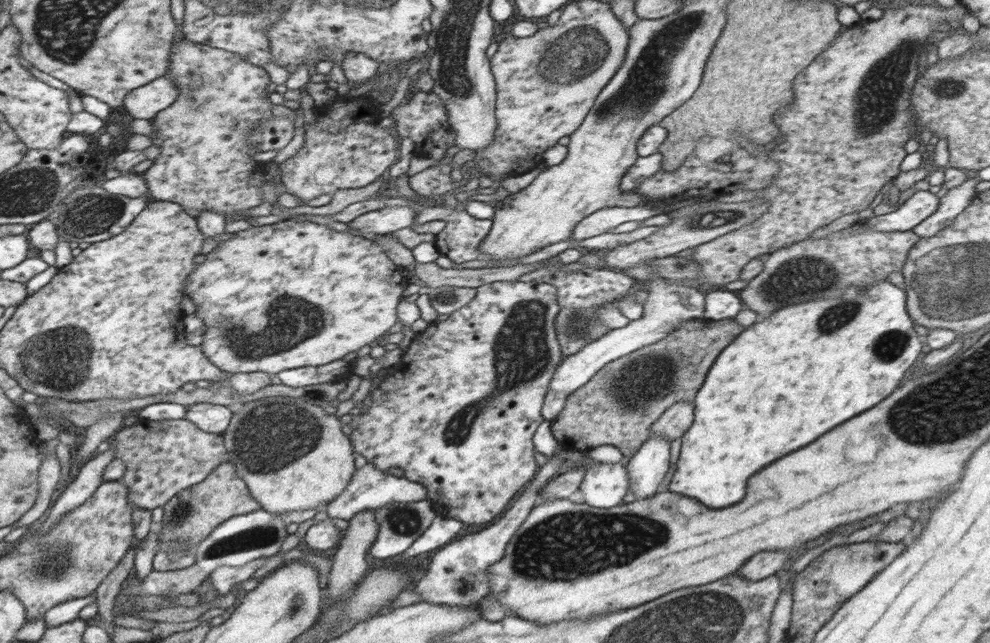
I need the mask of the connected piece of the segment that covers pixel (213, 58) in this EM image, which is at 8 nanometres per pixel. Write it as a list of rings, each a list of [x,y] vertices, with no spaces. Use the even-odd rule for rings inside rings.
[[[183,38],[175,45],[176,46],[172,46],[172,58],[170,58],[170,66],[168,66],[166,73],[169,78],[173,78],[173,80],[175,80],[175,84],[177,84],[177,88],[179,88],[179,95],[168,108],[161,110],[155,116],[154,120],[150,120],[153,121],[155,132],[150,137],[152,138],[153,145],[160,148],[160,155],[153,160],[152,166],[142,173],[142,177],[146,181],[149,190],[149,195],[155,201],[180,204],[180,206],[195,219],[203,210],[211,210],[216,214],[221,214],[226,219],[246,219],[246,216],[239,216],[238,214],[244,214],[246,210],[256,208],[256,206],[263,204],[262,196],[260,196],[260,190],[265,181],[266,170],[260,162],[256,162],[254,160],[254,154],[258,154],[258,150],[256,147],[249,145],[249,142],[247,141],[247,134],[249,134],[249,130],[251,130],[253,126],[257,126],[257,122],[271,119],[270,109],[272,104],[270,101],[273,101],[276,98],[274,96],[270,97],[270,77],[264,68],[254,66],[254,64],[250,64],[250,62],[242,60],[240,56],[236,56],[236,54],[232,54],[232,52],[226,52],[224,49],[210,48],[210,46],[206,46],[207,44],[192,44],[192,41],[189,41],[186,38]]]

